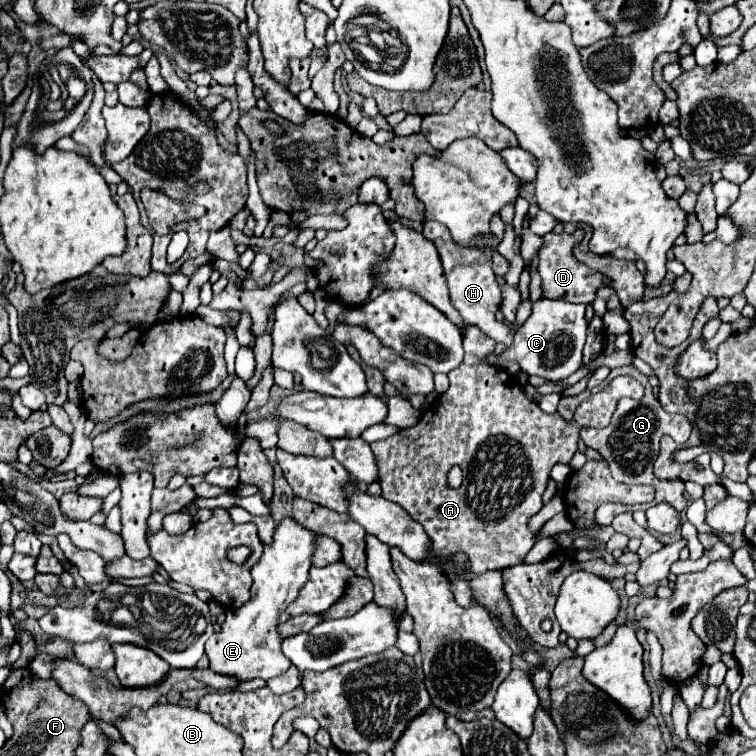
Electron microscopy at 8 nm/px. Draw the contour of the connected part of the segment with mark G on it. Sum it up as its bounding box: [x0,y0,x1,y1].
[581,365,691,511]

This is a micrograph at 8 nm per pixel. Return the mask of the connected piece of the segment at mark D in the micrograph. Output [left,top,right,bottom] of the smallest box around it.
[537,229,611,305]

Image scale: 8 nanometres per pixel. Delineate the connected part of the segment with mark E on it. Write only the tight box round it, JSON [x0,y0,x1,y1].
[205,517,319,681]

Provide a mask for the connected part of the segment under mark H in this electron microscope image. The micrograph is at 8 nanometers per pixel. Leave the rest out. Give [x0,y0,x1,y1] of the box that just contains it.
[421,221,513,347]

